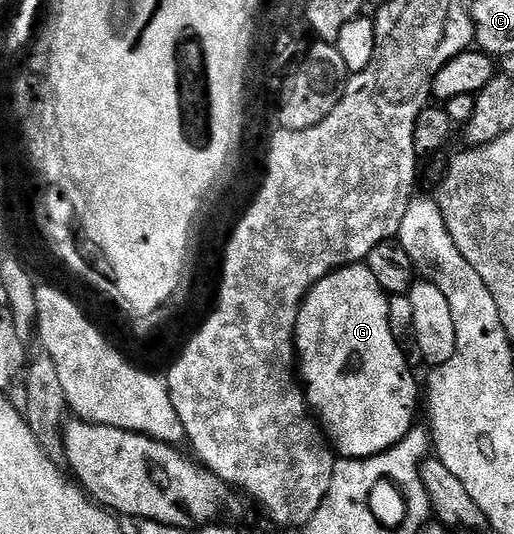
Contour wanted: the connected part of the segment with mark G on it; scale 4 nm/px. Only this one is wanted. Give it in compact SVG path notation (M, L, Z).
M366 263L347 264L343 268L337 268L330 272L321 282L317 282L307 291L307 296L303 299L303 304L299 307L297 314L297 326L295 327L295 350L297 353L297 372L301 377L303 391L307 397L310 411L314 419L321 425L332 449L340 457L349 460L368 460L370 456L381 454L389 450L416 423L415 407L421 404L421 384L415 381L412 365L407 363L407 355L397 346L397 338L393 338L393 330L389 330L389 296L383 291L380 282L372 271L367 268Z

